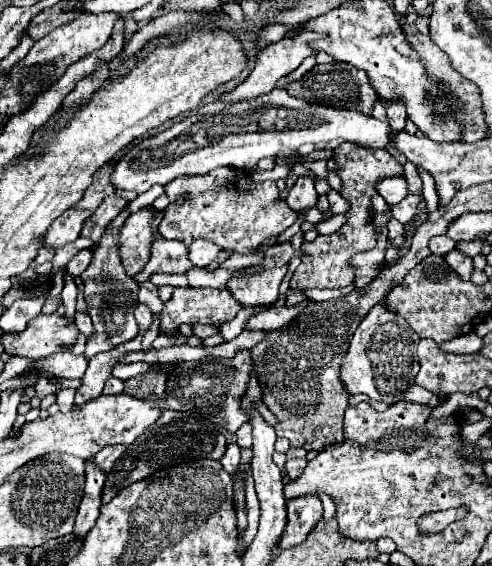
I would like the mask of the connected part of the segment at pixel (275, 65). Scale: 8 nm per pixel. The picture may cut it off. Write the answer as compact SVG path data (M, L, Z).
M301 34L301 38L293 38L293 40L291 40L291 38L283 38L283 40L279 40L279 42L271 44L271 46L267 46L267 48L263 48L263 50L257 54L255 68L251 70L251 74L249 74L239 86L235 86L235 90L221 94L217 100L223 102L223 104L233 104L233 102L251 100L251 98L269 94L269 92L277 86L277 82L279 82L283 76L291 74L311 52L315 52L315 50L311 50L311 48L307 46L309 40L313 40L313 34Z

